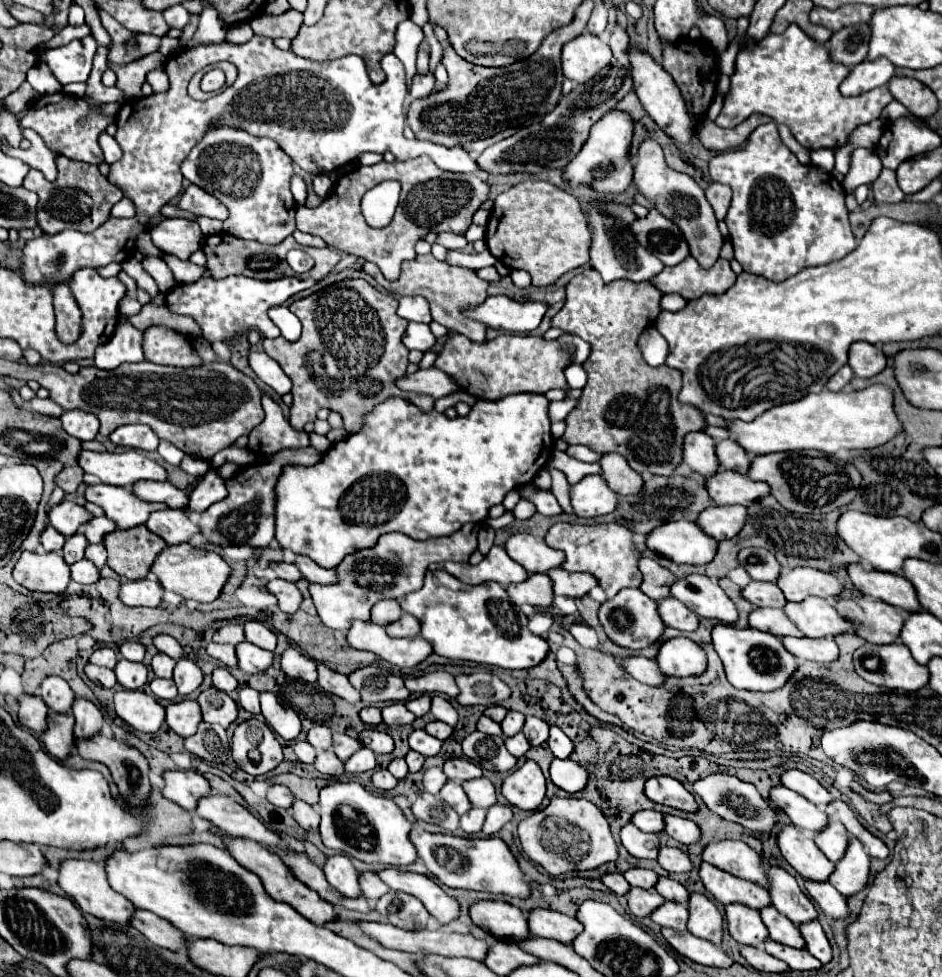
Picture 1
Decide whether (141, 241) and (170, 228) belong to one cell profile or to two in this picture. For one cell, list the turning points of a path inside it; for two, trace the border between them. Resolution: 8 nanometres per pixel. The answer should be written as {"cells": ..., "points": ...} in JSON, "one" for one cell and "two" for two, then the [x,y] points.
{"cells":"two","points":[[149,230],[153,243],[165,255]]}

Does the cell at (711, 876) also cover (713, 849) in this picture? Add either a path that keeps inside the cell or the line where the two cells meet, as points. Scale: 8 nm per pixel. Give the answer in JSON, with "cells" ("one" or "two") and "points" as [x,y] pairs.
{"cells":"two","points":[[703,861],[716,866],[720,870],[724,870],[724,872],[728,872],[728,874],[732,874],[732,876],[759,884],[762,888],[769,891]]}

